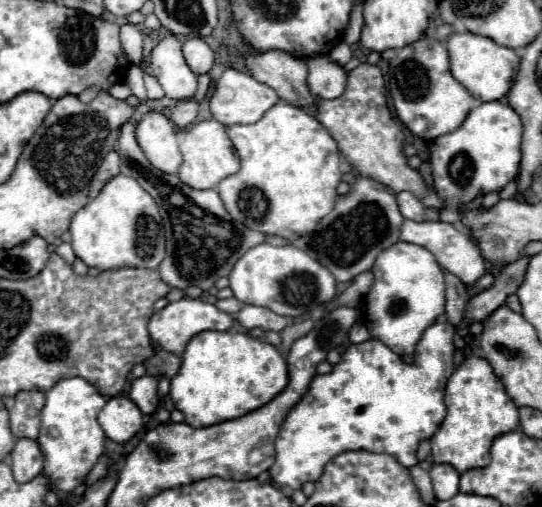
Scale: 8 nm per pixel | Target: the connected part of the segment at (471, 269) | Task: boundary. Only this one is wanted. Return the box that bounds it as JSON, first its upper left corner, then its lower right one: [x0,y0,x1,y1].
[400,219,486,285]

